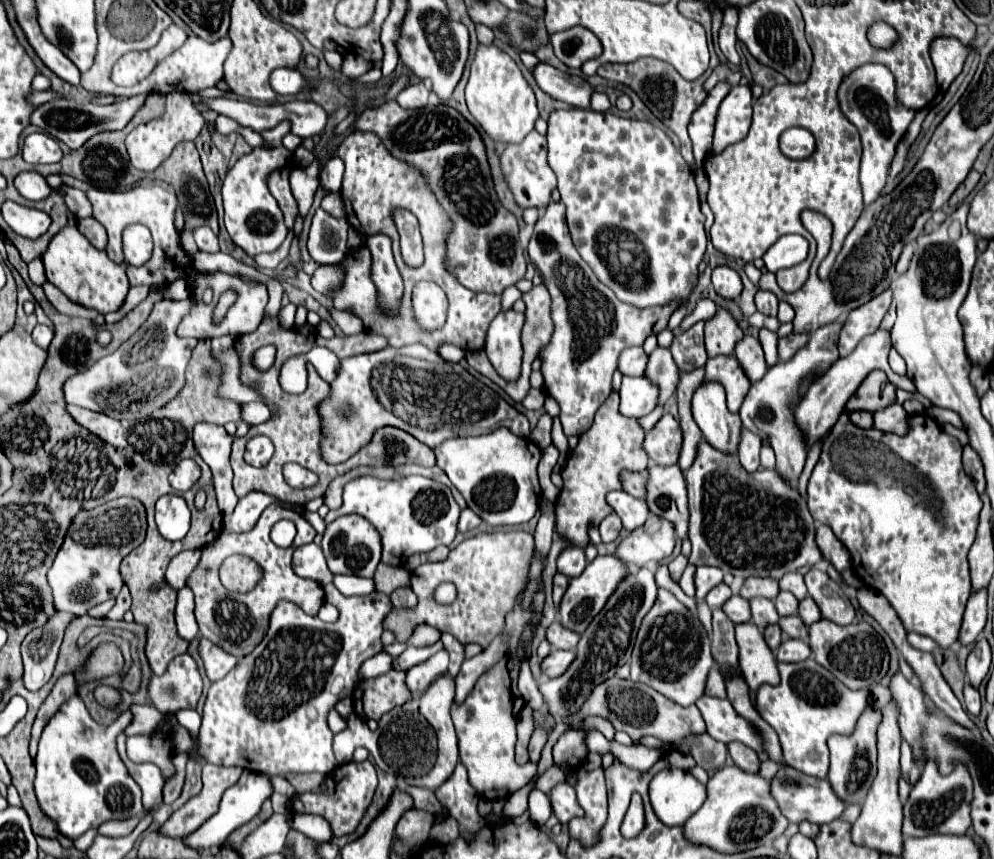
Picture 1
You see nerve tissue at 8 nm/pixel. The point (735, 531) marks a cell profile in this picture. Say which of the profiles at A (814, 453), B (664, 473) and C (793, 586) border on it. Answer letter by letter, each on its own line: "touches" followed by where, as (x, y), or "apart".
A: touches (798, 491)
B: touches (687, 505)
C: touches (790, 572)

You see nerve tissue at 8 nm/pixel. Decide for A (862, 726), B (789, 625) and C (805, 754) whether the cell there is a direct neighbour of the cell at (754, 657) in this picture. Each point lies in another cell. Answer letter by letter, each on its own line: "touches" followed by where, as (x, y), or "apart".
A: apart
B: apart
C: touches (772, 684)

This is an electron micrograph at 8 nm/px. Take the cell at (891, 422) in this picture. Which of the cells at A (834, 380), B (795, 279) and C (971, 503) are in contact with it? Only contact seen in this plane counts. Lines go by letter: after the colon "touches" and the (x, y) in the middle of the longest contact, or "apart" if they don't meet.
A: apart
B: apart
C: touches (879, 430)

